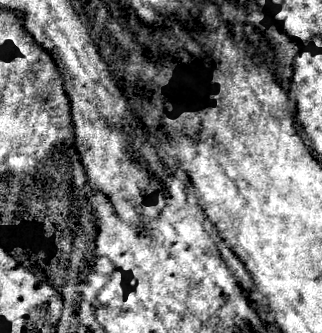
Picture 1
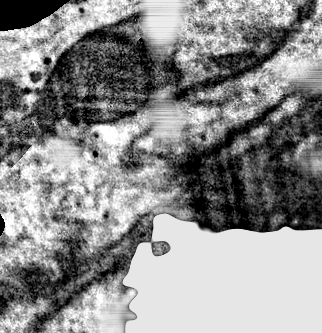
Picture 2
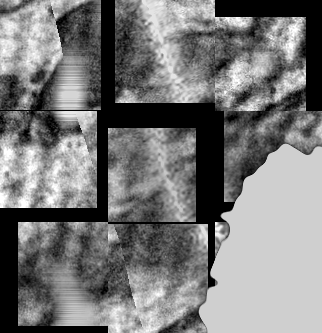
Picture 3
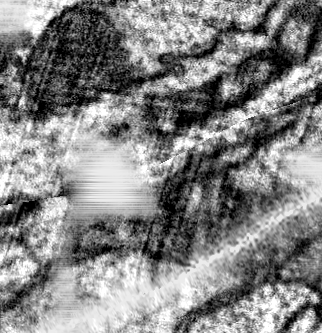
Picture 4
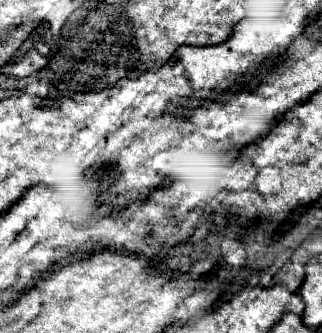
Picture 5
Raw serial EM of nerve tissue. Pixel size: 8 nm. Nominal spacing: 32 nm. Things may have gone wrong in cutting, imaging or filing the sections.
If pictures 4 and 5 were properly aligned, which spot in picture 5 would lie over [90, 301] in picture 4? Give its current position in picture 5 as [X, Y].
[81, 299]

